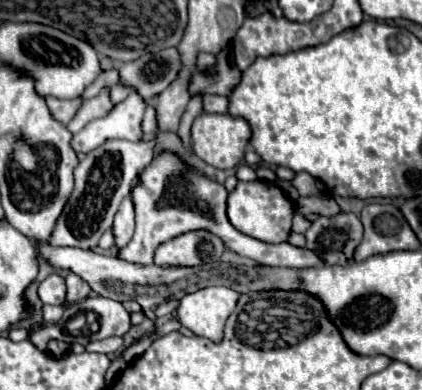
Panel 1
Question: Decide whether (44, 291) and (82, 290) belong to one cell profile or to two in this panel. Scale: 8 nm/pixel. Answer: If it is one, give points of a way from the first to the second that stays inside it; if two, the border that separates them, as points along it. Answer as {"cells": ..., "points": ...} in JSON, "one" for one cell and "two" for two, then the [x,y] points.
{"cells":"two","points":[[63,274],[66,284],[65,303],[63,305]]}

